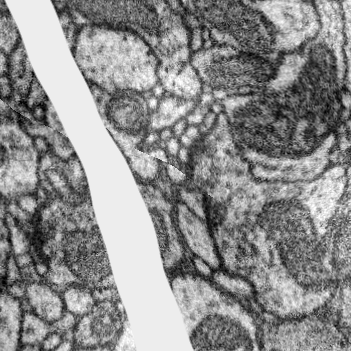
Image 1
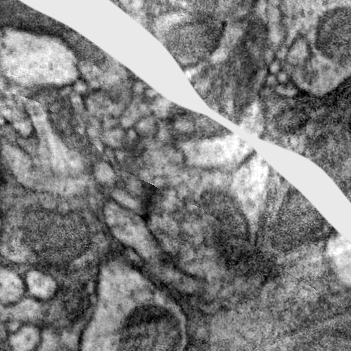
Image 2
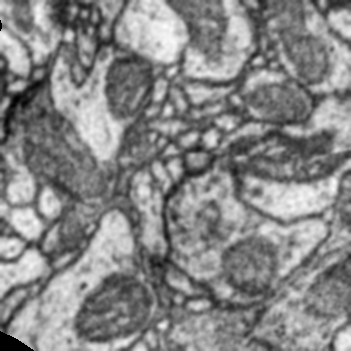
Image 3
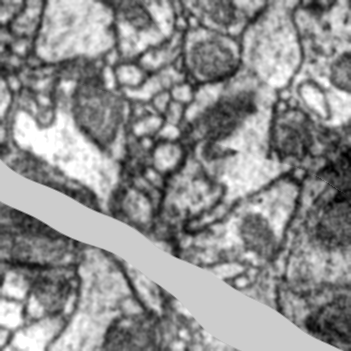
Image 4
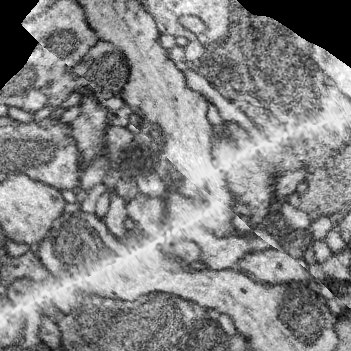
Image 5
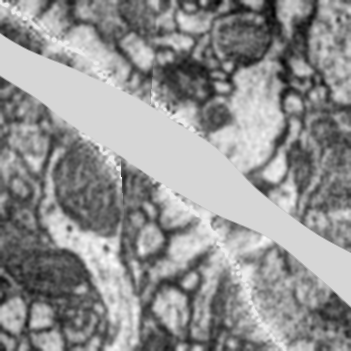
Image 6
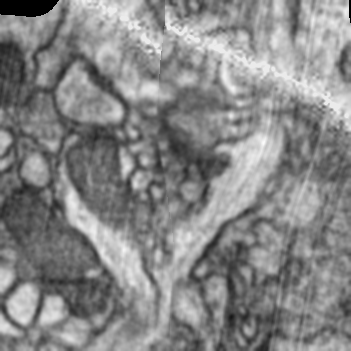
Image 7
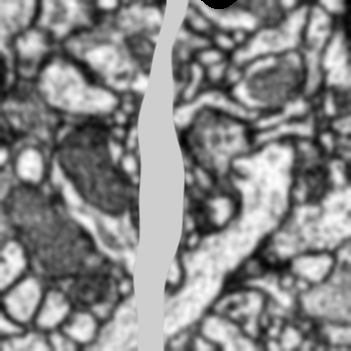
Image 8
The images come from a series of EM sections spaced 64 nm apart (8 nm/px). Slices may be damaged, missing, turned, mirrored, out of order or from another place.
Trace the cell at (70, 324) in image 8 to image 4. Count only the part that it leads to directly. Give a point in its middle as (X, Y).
(0, 313)

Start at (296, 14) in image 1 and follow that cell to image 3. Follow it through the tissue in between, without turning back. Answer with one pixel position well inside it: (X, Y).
(322, 64)

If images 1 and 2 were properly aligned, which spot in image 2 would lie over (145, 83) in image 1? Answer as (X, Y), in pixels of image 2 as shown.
(66, 77)

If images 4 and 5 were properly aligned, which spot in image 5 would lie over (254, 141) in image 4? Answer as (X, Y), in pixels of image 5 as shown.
(189, 95)

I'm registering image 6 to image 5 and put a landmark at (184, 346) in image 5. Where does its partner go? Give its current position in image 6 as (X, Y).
(57, 305)

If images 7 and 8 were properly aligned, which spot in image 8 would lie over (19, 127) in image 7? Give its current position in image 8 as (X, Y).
(6, 119)

